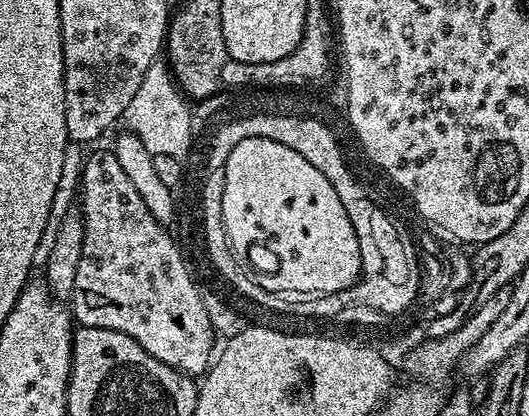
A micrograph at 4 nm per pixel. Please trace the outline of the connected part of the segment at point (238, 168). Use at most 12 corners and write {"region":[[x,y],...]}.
{"region":[[264,137],[228,153],[230,248],[270,291],[359,280],[332,181]]}

